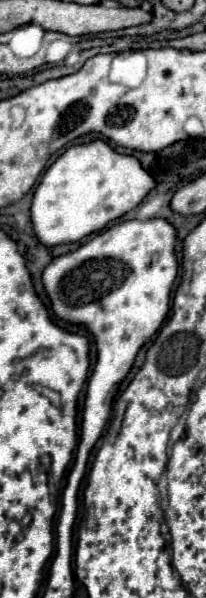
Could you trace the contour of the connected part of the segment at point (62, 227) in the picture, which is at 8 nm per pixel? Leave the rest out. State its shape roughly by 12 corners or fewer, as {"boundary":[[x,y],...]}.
{"boundary":[[102,140],[50,164],[30,208],[44,246],[136,208],[152,176]]}

